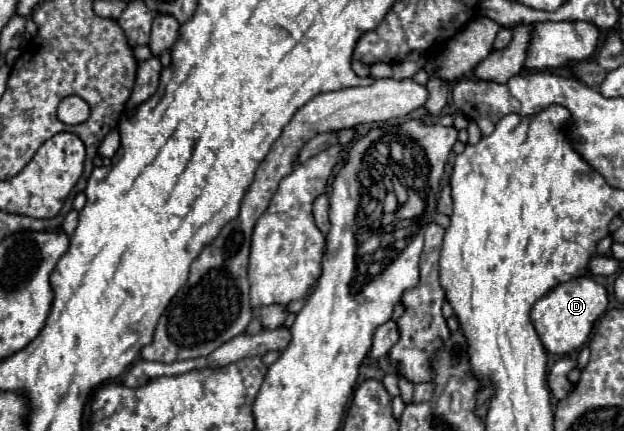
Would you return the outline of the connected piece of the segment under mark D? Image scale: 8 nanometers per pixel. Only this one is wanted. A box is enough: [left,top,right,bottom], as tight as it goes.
[532,276,608,356]

